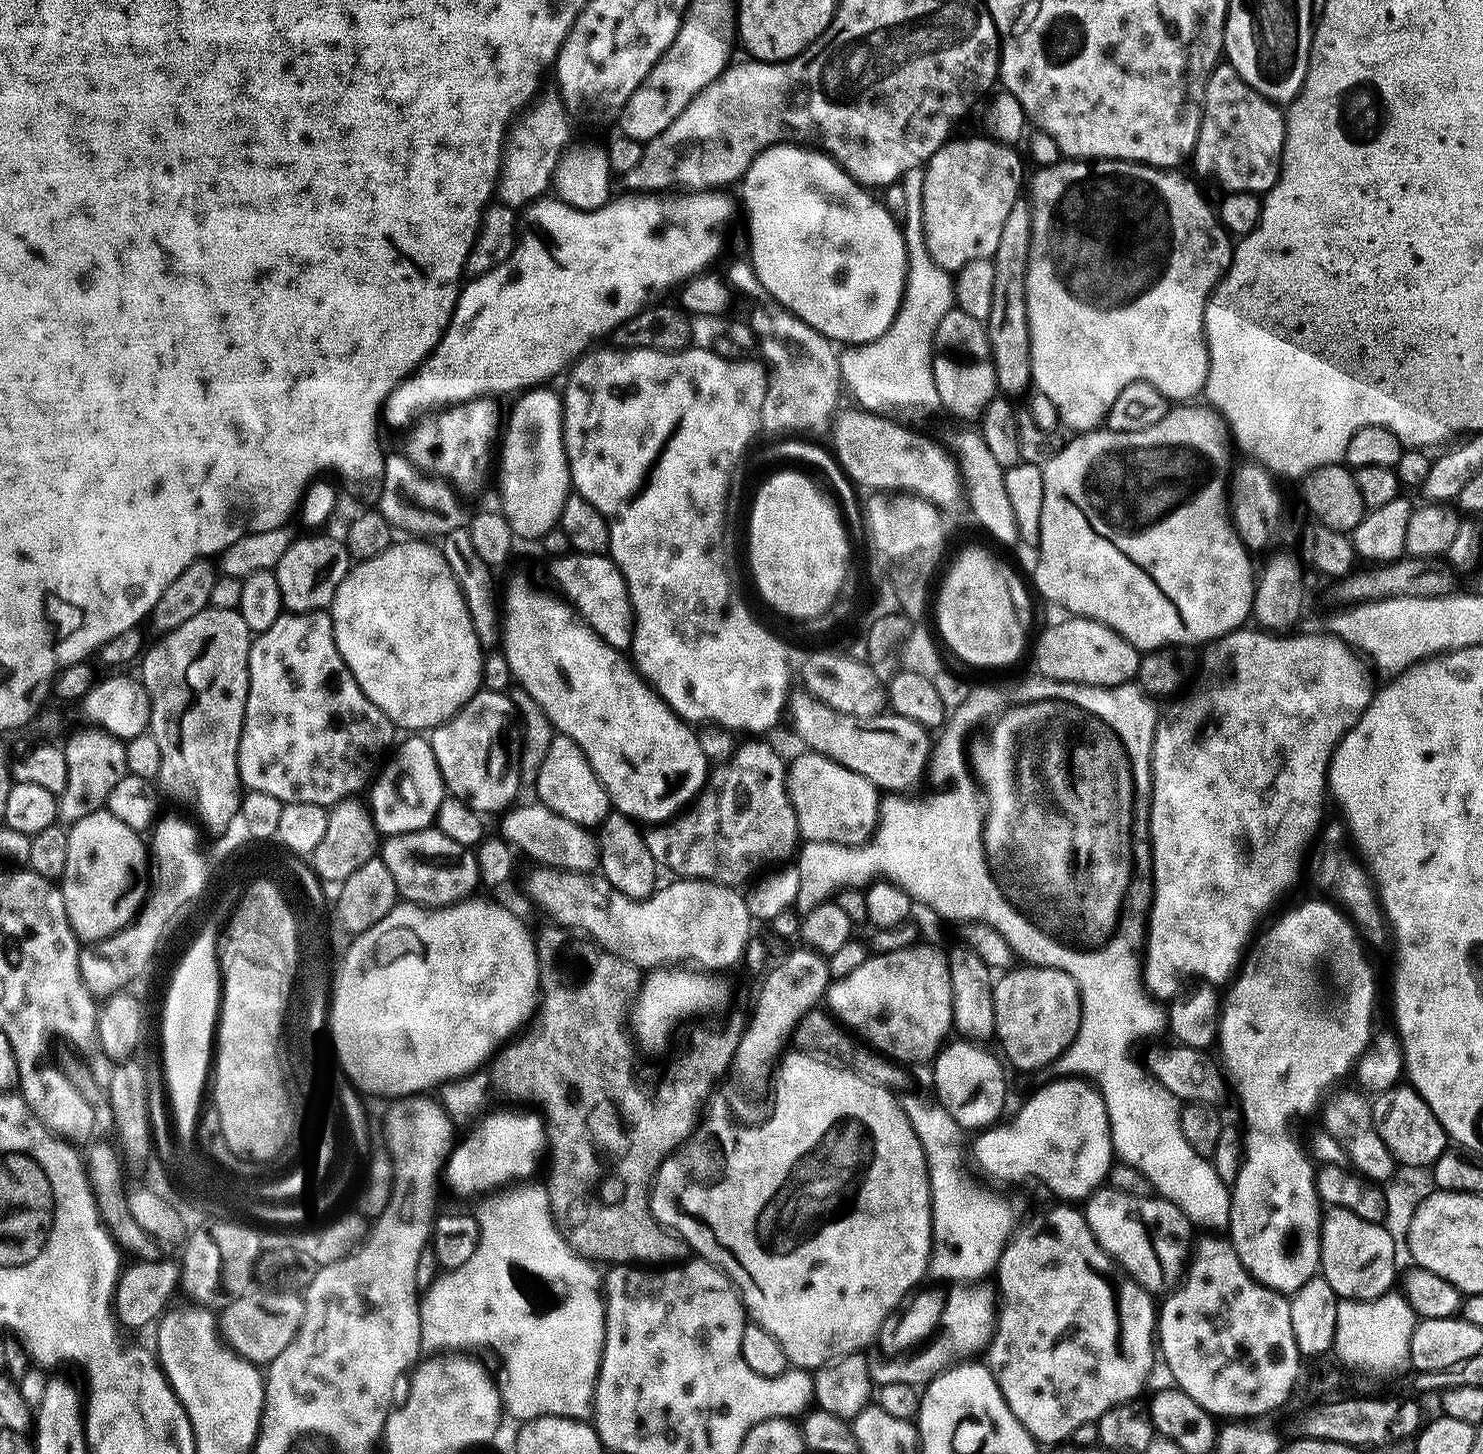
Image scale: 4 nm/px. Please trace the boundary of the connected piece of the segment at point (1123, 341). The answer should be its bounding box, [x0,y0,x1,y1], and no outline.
[1025,158,1234,434]

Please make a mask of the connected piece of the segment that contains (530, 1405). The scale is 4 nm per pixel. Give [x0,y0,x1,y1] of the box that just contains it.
[418,1186,604,1422]

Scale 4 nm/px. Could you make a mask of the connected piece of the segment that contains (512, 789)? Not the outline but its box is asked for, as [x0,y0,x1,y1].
[430,690,521,813]

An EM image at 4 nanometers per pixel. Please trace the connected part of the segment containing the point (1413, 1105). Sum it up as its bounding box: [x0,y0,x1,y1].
[1370,1086,1450,1169]

